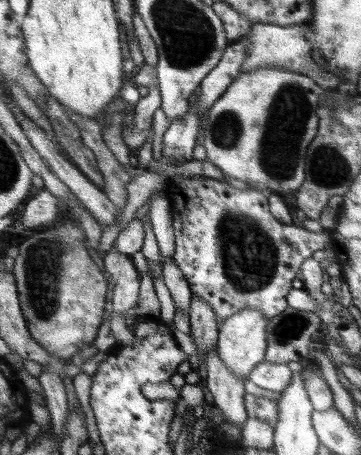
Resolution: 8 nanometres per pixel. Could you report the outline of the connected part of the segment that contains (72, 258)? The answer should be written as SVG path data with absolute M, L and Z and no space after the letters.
M77 221L50 228L48 232L34 234L19 246L13 273L30 336L50 352L59 365L66 365L66 358L74 357L80 348L95 341L110 286L106 286L98 266L88 266L91 258L84 248L84 229Z

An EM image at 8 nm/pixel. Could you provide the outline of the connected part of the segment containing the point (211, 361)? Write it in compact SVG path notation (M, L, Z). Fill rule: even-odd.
M215 348L206 354L204 378L207 382L206 390L214 398L212 406L222 411L226 419L224 422L241 427L248 418L244 402L246 380L220 360Z

